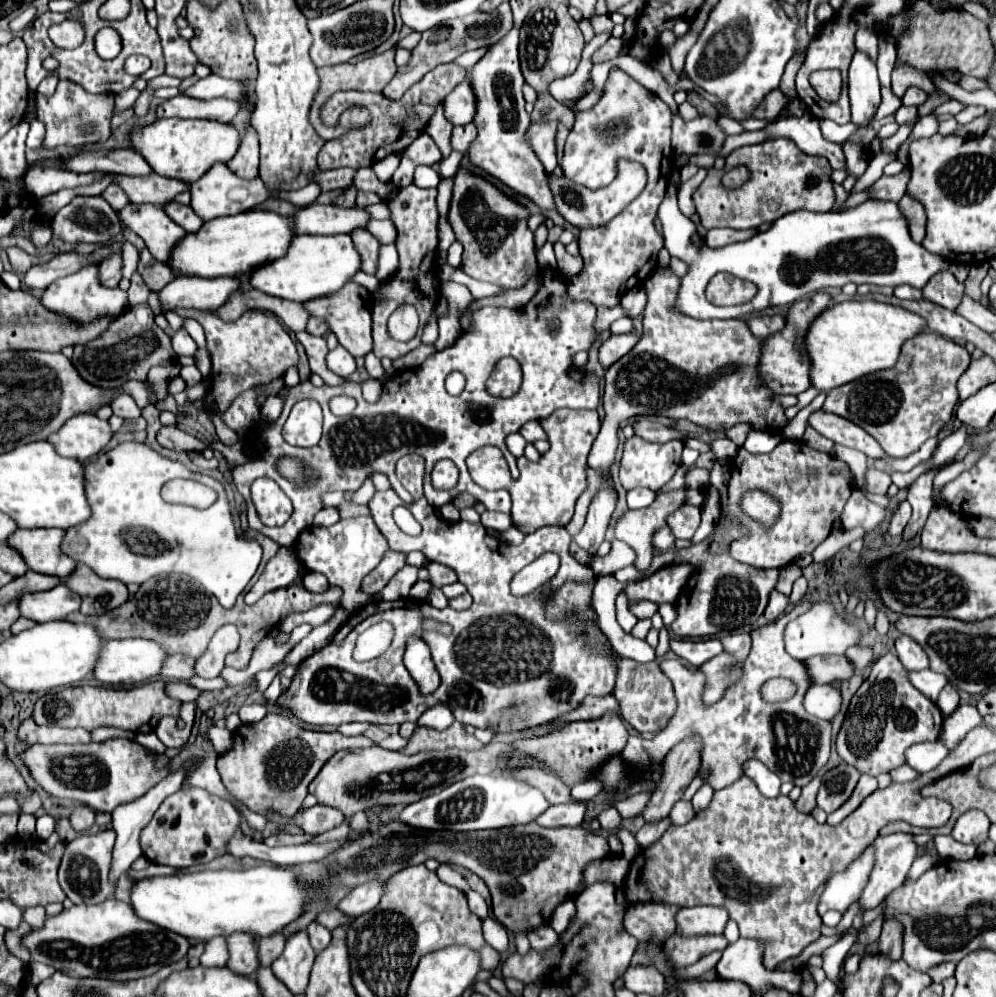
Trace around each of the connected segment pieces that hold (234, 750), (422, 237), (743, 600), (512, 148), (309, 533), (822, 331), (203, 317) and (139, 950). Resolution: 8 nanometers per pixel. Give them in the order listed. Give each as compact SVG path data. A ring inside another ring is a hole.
M269 712L261 722L241 724L233 732L233 746L219 756L217 770L225 788L249 810L259 814L265 810L275 810L283 816L293 816L309 794L307 788L321 766L335 752L357 746L373 746L373 742L365 736L347 738L339 732L307 730L283 714Z
M415 184L403 188L399 192L399 196L389 202L391 214L393 214L393 222L397 226L397 250L399 250L399 272L389 278L383 280L379 290L375 292L375 296L385 296L385 300L373 306L373 354L381 360L381 358L389 358L389 360L397 360L405 354L409 354L413 348L417 348L421 344L421 336L431 310L435 308L439 296L437 296L437 284L435 284L435 250L437 250L437 220L439 220L439 212L437 212L437 188L417 188ZM401 204L407 204L407 208L403 208ZM425 256L431 256L429 262L425 262ZM403 304L413 304L419 312L420 326L416 337L415 344L411 342L395 342L387 336L387 318L391 316L391 312ZM417 345L417 346L413 346Z
M722 519L715 526L713 536L691 548L689 562L695 566L695 572L675 602L677 618L669 626L677 638L713 636L717 632L735 630L757 622L767 606L771 590L777 584L779 570L761 570L727 556L729 544L744 536L747 530L743 527L724 530Z
M513 28L505 38L497 40L485 56L471 70L471 84L477 96L477 114L473 118L479 134L469 148L469 162L481 168L489 176L497 178L501 184L511 188L515 194L529 198L543 210L557 210L553 202L553 192L549 190L545 168L527 140L529 114L525 112L525 100L521 88L525 84L519 70L519 30Z
M359 516L349 520L339 520L329 528L307 528L295 542L295 554L299 562L311 572L321 572L327 576L331 586L343 590L343 608L347 612L357 612L371 598L369 594L359 592L361 580L381 562L381 556L387 550L387 540L375 526L371 516Z
M873 300L833 304L817 318L817 322L811 324L807 334L811 382L815 388L833 390L865 374L893 368L901 354L901 346L925 330L925 320L919 314L897 308L893 304Z
M175 308L173 312L177 312L183 318L195 318L205 330L213 368L211 368L211 378L209 378L209 390L203 398L203 410L215 424L219 440L223 444L231 446L237 442L237 432L223 422L223 412L227 412L227 408L233 404L233 400L245 390L255 390L257 406L261 408L267 400L265 386L283 378L287 368L299 364L297 348L295 348L291 336L285 332L281 322L277 320L277 316L273 316L269 312L249 310L235 322L221 320L213 310Z
M109 898L99 906L71 906L69 910L63 910L59 916L45 918L43 930L37 932L33 930L31 934L27 934L23 938L23 944L31 952L31 962L49 964L55 970L75 978L95 976L95 978L111 978L111 980L135 980L149 976L167 964L179 962L191 948L191 942L187 938L139 918L131 904L125 904L117 898Z

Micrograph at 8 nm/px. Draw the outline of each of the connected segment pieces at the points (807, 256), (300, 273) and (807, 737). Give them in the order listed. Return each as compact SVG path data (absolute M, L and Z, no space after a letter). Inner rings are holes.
M673 182L667 186L663 204L659 206L659 220L663 224L665 248L671 256L689 264L677 296L677 310L691 318L743 318L757 316L769 306L785 306L803 300L815 292L837 290L845 284L877 284L899 286L911 284L923 288L929 278L949 270L949 260L929 254L921 244L909 236L909 222L901 216L899 204L893 200L867 200L843 212L809 212L797 210L781 216L765 232L755 234L745 242L727 244L723 248L695 248L691 236L695 224L681 214ZM667 230L667 232L665 232ZM717 272L731 272L757 286L757 296L743 306L713 306L705 298L705 286Z
M301 234L293 238L287 256L273 260L265 266L259 266L251 274L251 284L257 290L273 294L277 298L293 302L309 302L313 298L325 298L329 294L335 294L347 282L351 282L351 278L357 272L361 272L361 256L355 250L349 234L337 234L337 236Z
M785 612L775 622L763 624L751 632L753 648L745 660L741 680L735 686L731 686L725 692L725 696L713 706L701 704L701 690L705 684L703 674L699 670L687 670L685 666L681 666L679 659L666 659L666 667L660 668L673 682L677 710L667 722L665 730L661 730L661 734L653 740L643 740L635 732L631 732L629 742L623 750L625 760L629 764L647 764L647 758L659 762L679 740L697 732L703 738L701 760L711 774L709 784L715 790L733 784L741 776L741 762L749 758L761 760L769 770L773 770L781 778L781 782L791 782L795 786L809 784L829 760L831 724L827 720L819 720L815 716L805 714L801 706L803 694L811 684L809 676L805 674L805 666L801 666L803 662L791 658L785 652L783 632L789 624L791 614L795 612ZM777 676L789 678L797 686L797 692L785 702L765 702L759 690L767 680Z

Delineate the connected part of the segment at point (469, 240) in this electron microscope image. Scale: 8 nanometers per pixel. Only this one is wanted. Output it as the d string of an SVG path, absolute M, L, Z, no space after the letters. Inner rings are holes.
M459 168L453 178L453 198L449 204L449 224L463 244L461 270L475 280L497 284L505 290L521 288L539 270L535 260L533 232L527 228L529 212L503 196L493 184Z

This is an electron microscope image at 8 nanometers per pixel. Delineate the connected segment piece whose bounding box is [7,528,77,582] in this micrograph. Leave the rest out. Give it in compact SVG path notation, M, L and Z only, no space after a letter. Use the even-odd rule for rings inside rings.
M35 528L35 530L17 530L17 534L11 534L7 542L21 552L29 570L57 576L63 582L77 566L73 558L63 554L61 550L63 538L65 530Z

